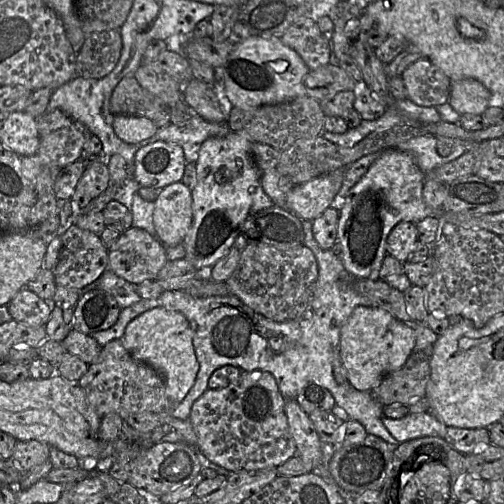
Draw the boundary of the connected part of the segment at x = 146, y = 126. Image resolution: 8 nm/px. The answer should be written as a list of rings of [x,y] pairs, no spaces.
[[[120,115],[113,117],[112,122],[115,134],[124,142],[136,144],[152,137],[158,127],[152,120],[138,115]]]

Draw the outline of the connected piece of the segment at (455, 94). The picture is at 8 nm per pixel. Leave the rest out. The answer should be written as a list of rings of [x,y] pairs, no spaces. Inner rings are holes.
[[[467,78],[452,82],[448,103],[460,115],[482,115],[491,105],[493,94],[478,80]]]

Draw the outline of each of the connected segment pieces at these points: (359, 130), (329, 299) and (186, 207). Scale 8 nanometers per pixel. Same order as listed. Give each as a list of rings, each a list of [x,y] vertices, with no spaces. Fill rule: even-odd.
[[[405,98],[394,100],[377,119],[362,120],[357,127],[348,128],[342,134],[323,131],[321,136],[340,147],[350,148],[374,132],[400,126],[424,126],[424,124],[440,121],[441,117],[436,107],[420,106]]]
[[[302,220],[304,232],[304,246],[309,248],[318,265],[318,280],[314,299],[304,315],[294,321],[276,322],[255,312],[245,305],[237,297],[229,294],[226,296],[197,297],[188,290],[164,291],[158,298],[143,299],[137,303],[122,308],[116,323],[107,330],[90,334],[100,346],[124,336],[127,325],[142,313],[156,307],[163,307],[182,313],[188,320],[193,332],[193,345],[199,363],[199,371],[193,387],[186,397],[175,405],[171,415],[179,420],[188,420],[194,402],[199,399],[209,388],[208,381],[213,372],[223,366],[236,366],[242,371],[261,371],[271,374],[279,387],[281,394],[286,400],[296,399],[298,393],[307,385],[316,383],[326,388],[335,399],[336,406],[332,413],[338,415],[344,421],[350,419],[360,422],[369,435],[380,437],[385,442],[397,446],[399,442],[390,434],[382,423],[384,406],[371,395],[371,392],[363,392],[354,388],[349,382],[338,384],[333,375],[333,360],[339,353],[341,329],[348,318],[358,306],[372,306],[368,298],[356,292],[350,281],[357,279],[345,269],[342,260],[335,256],[331,250],[323,250],[315,241],[312,222]]]
[[[182,182],[160,190],[154,201],[153,223],[157,239],[165,247],[183,243],[193,222],[192,190]]]

